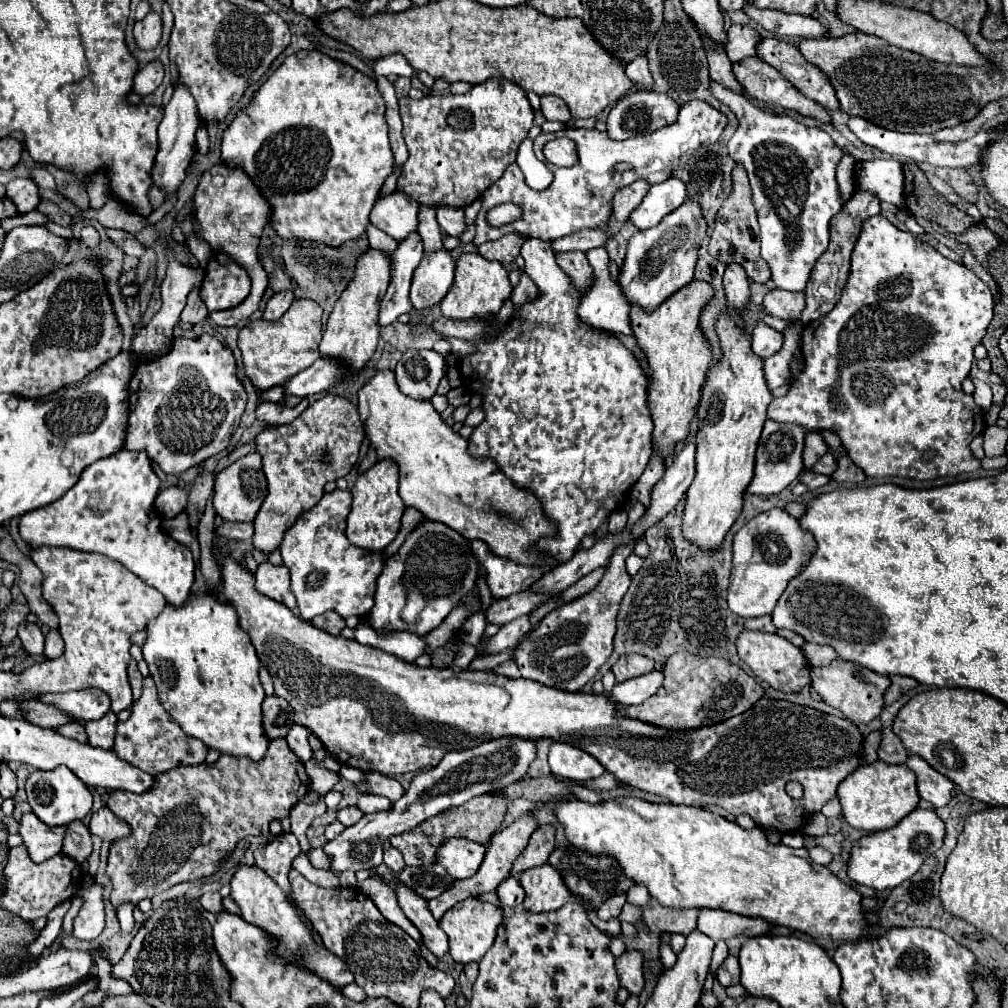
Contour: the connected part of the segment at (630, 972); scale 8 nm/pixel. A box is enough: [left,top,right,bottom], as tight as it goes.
[616,951,646,995]

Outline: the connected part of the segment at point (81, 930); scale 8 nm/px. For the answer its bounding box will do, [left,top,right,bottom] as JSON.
[74,885,104,939]

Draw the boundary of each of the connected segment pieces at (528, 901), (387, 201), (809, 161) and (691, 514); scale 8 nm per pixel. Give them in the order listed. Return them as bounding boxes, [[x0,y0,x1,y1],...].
[[520,863,574,913],[370,193,420,243],[710,81,844,291],[682,265,772,555]]

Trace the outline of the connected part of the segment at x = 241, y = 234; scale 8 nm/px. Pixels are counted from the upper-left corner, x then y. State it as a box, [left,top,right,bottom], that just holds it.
[192,165,270,327]

